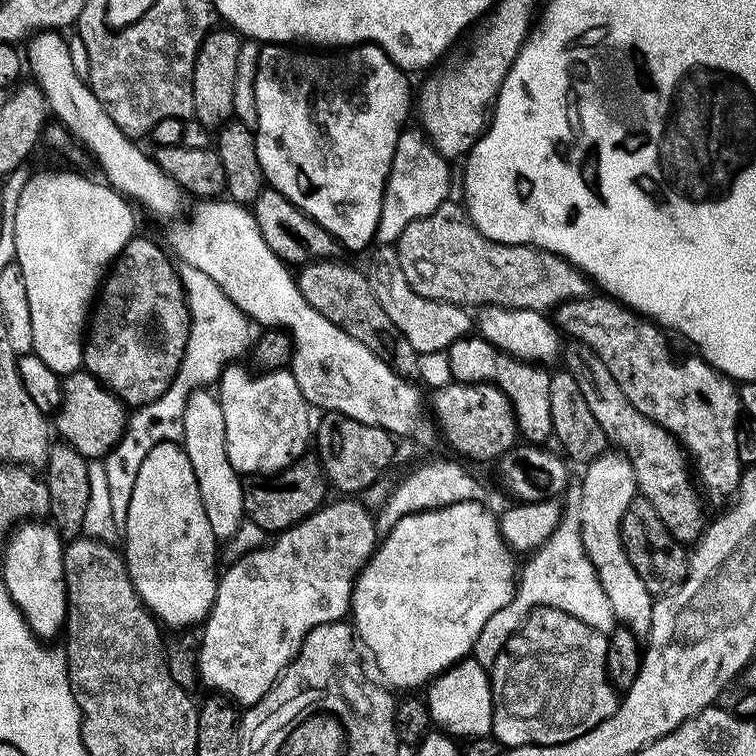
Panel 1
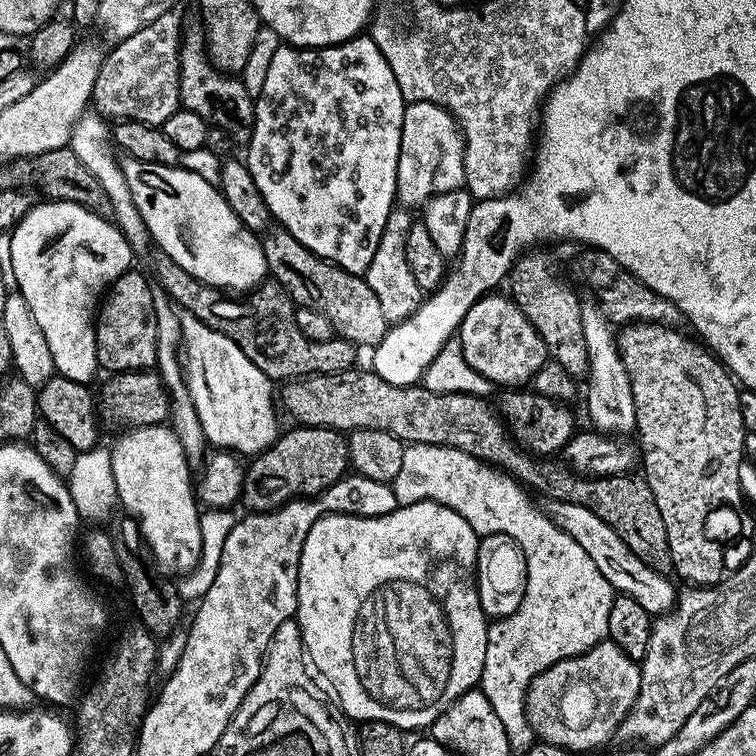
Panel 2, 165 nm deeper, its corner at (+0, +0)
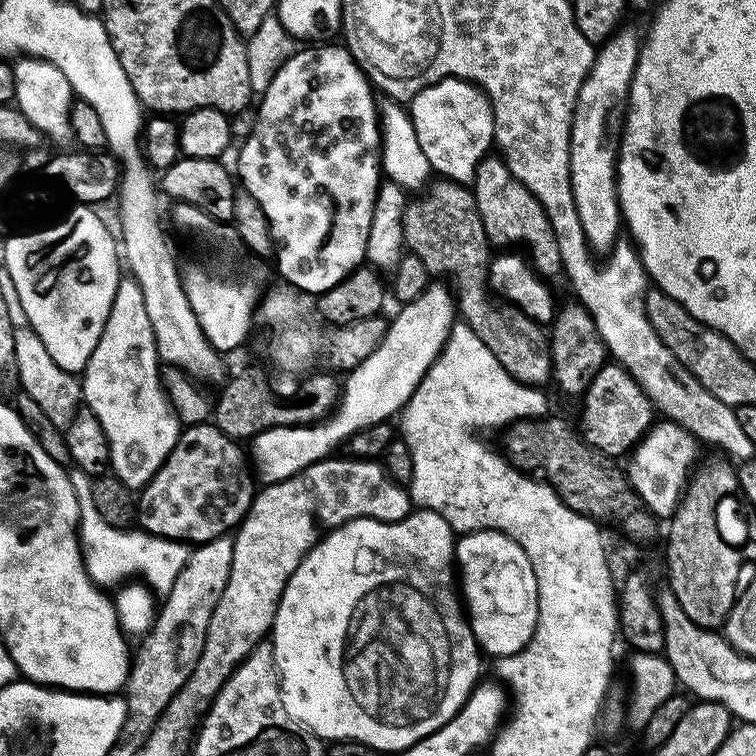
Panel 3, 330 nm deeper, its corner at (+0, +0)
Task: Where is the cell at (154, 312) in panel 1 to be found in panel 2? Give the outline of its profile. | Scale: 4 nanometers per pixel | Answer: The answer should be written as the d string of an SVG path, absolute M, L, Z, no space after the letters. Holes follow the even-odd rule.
M129 270L112 283L94 317L96 363L112 374L143 372L156 363L156 307L154 289L137 270Z

